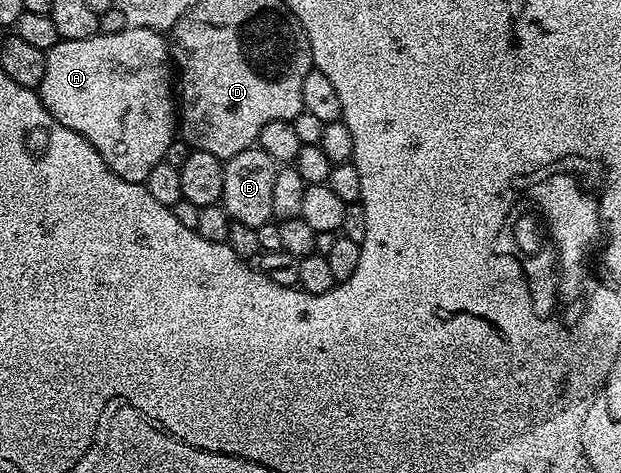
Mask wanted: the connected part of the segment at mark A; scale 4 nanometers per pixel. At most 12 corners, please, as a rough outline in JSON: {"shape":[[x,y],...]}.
{"shape":[[166,34],[45,50],[41,106],[136,185],[179,129]]}

